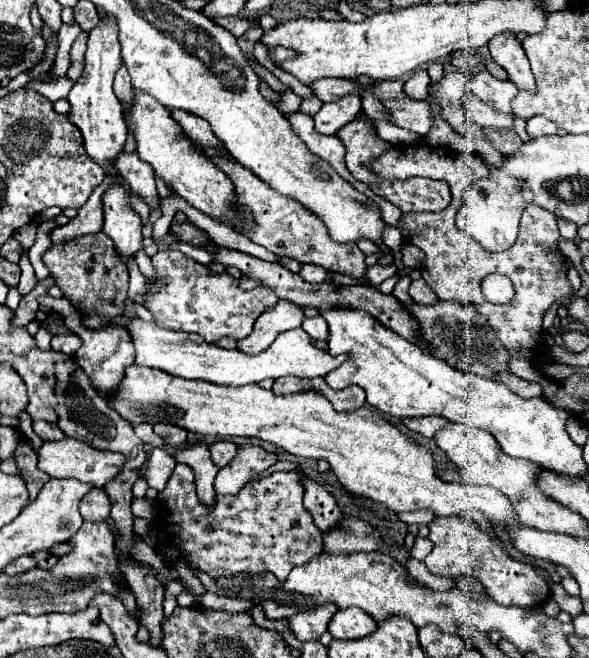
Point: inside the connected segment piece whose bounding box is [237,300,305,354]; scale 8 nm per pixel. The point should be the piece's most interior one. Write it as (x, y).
(283, 316)

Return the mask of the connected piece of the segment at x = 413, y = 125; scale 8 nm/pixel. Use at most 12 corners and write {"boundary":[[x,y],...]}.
{"boundary":[[381,100],[393,124],[427,136],[433,114],[427,100]]}

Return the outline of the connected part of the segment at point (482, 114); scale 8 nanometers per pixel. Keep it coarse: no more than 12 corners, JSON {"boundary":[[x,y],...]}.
{"boundary":[[471,92],[467,116],[479,126],[513,128],[513,116],[489,108]]}

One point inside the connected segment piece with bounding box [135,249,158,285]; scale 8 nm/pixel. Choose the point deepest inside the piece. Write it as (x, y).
(144, 262)

